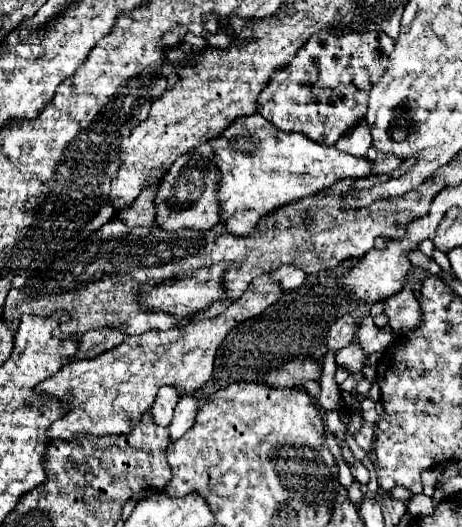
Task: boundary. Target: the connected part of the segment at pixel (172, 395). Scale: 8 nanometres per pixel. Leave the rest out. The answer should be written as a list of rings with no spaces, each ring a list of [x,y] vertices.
[[[162,386],[154,404],[152,404],[152,414],[154,414],[154,422],[160,426],[168,426],[172,420],[172,412],[176,408],[176,402],[180,398],[180,392],[176,388],[170,386]]]

